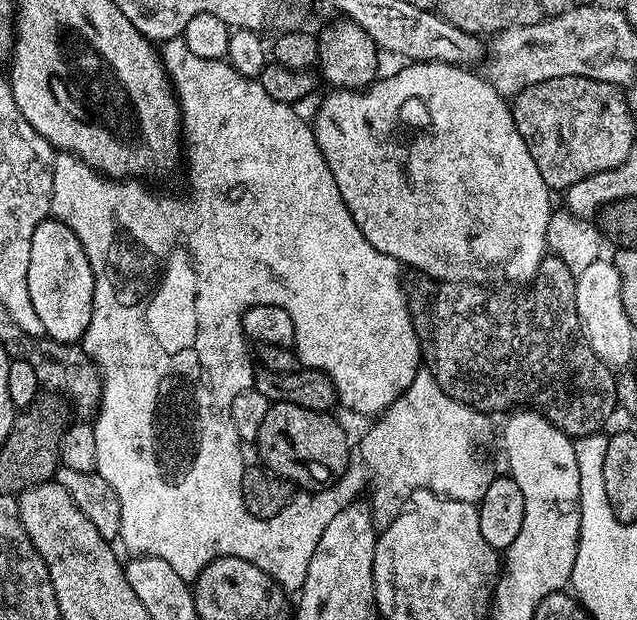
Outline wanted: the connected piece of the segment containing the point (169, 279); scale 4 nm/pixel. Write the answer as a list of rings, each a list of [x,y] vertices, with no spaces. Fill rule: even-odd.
[[[175,38],[162,42],[159,47],[161,62],[165,71],[173,82],[173,90],[177,92],[177,102],[181,105],[181,125],[187,146],[184,148],[184,158],[189,158],[189,187],[186,195],[156,195],[149,187],[144,187],[144,182],[132,179],[110,179],[102,175],[91,165],[87,165],[79,157],[68,153],[61,153],[53,160],[53,192],[49,206],[52,218],[67,226],[79,237],[83,249],[87,253],[87,261],[91,261],[91,269],[95,277],[93,290],[93,312],[91,325],[87,325],[87,333],[83,346],[75,343],[60,343],[54,339],[43,337],[36,342],[30,353],[17,353],[17,359],[25,359],[31,369],[35,369],[35,377],[39,377],[39,389],[36,399],[31,406],[26,407],[31,417],[59,417],[59,431],[65,431],[72,423],[90,418],[89,416],[99,405],[97,398],[101,395],[101,408],[97,411],[97,419],[92,420],[95,429],[95,461],[97,474],[115,489],[115,497],[119,497],[121,510],[120,542],[129,543],[133,553],[145,553],[152,549],[151,554],[167,561],[179,577],[186,581],[196,579],[201,568],[206,567],[214,557],[226,555],[239,557],[259,565],[263,573],[267,573],[282,592],[300,592],[301,580],[305,578],[305,567],[311,565],[313,547],[319,545],[319,537],[323,537],[323,527],[335,518],[335,513],[342,511],[348,503],[354,502],[361,491],[361,467],[357,461],[350,462],[349,468],[341,474],[335,483],[330,483],[312,493],[297,493],[286,504],[285,510],[273,519],[256,519],[244,505],[241,495],[241,482],[246,469],[246,460],[240,459],[243,444],[241,438],[235,433],[231,421],[231,401],[239,393],[250,390],[253,385],[255,359],[251,354],[250,340],[245,337],[245,330],[241,320],[247,309],[255,305],[277,303],[281,299],[290,299],[287,294],[287,284],[279,278],[285,275],[281,267],[285,263],[293,263],[293,267],[302,267],[309,264],[316,251],[325,247],[325,237],[332,237],[334,233],[341,235],[342,241],[354,239],[361,232],[355,225],[353,214],[347,209],[343,197],[339,197],[339,185],[335,185],[335,177],[331,177],[331,169],[323,157],[313,136],[313,128],[297,112],[298,108],[292,103],[275,101],[263,89],[257,79],[244,79],[227,61],[219,59],[204,59],[187,49],[184,38]],[[89,355],[101,366],[101,375],[97,372],[95,364],[89,360]]]

